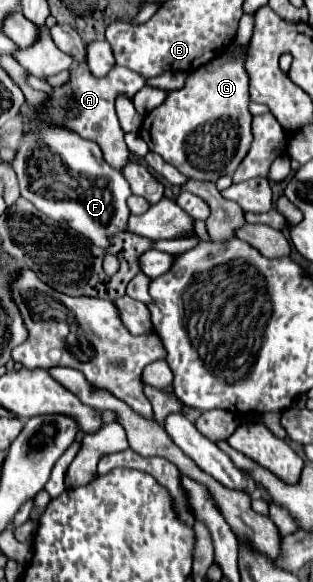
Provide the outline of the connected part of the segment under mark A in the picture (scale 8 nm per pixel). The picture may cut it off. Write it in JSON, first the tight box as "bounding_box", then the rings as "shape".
{"bounding_box":[47,63,147,171],"shape":[[[77,63],[75,67],[69,69],[69,73],[71,73],[71,77],[65,85],[49,91],[51,107],[47,107],[47,119],[51,119],[51,123],[55,123],[59,127],[67,127],[69,131],[75,131],[83,139],[95,141],[101,147],[105,161],[113,169],[121,171],[129,161],[129,149],[123,141],[125,133],[123,133],[117,113],[115,113],[115,99],[119,95],[133,99],[133,95],[147,85],[147,77],[135,75],[135,71],[127,71],[127,67],[115,65],[105,77],[97,79],[91,75],[87,63]]]}

